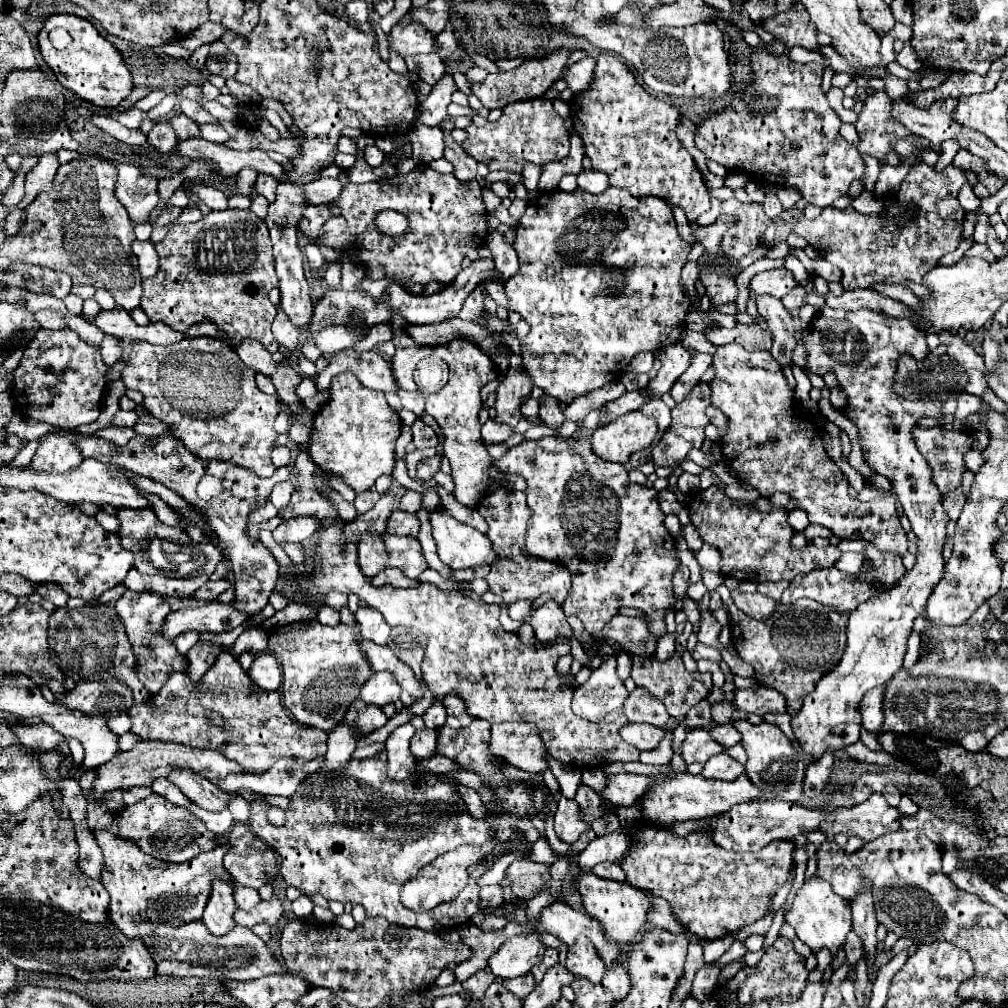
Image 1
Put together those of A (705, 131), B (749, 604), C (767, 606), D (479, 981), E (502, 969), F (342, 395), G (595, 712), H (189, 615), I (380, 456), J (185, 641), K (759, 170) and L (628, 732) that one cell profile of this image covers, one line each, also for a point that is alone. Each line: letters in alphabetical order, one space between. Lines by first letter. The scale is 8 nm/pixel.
A K
B C
D
E
F I
G
H
J
L

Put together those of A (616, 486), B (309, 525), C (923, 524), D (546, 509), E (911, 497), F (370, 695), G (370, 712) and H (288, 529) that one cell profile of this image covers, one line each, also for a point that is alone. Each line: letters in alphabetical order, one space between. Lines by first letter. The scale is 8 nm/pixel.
A D
B H
C E
F
G

